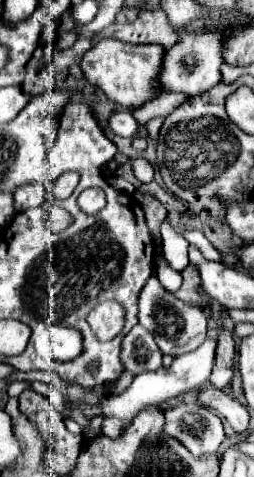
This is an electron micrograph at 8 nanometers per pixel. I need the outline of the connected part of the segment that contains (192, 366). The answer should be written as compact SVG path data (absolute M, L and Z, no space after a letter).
M207 337L201 347L197 347L191 353L185 353L185 355L177 357L169 369L161 367L157 371L145 371L145 373L135 375L131 387L125 393L109 395L109 399L101 405L103 413L107 415L105 425L103 425L103 435L107 435L111 439L117 439L121 435L121 425L131 421L143 407L159 405L159 403L163 403L169 397L175 397L175 395L179 395L183 391L185 393L193 391L195 387L205 383L209 379L209 375L211 375L213 363L215 363L215 349L217 349L217 337Z

